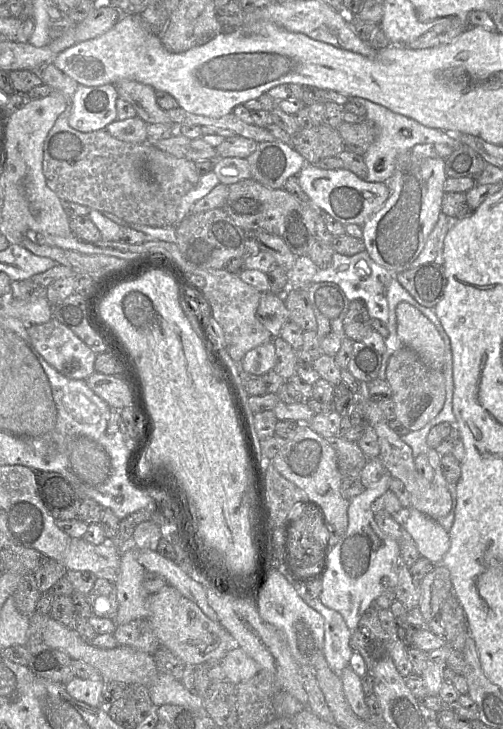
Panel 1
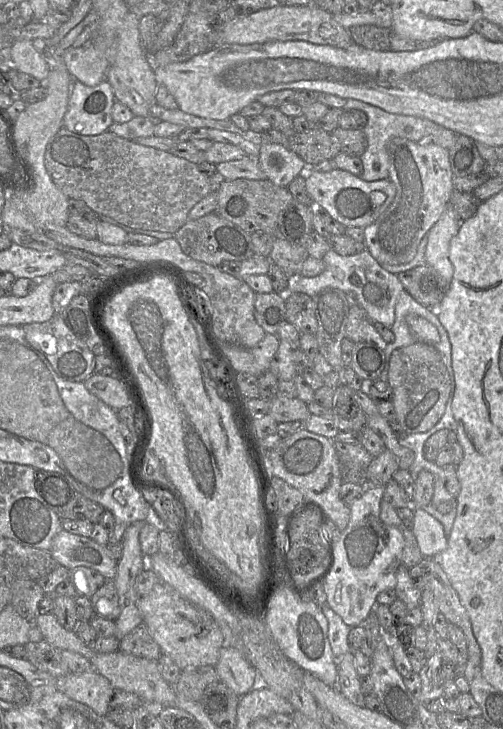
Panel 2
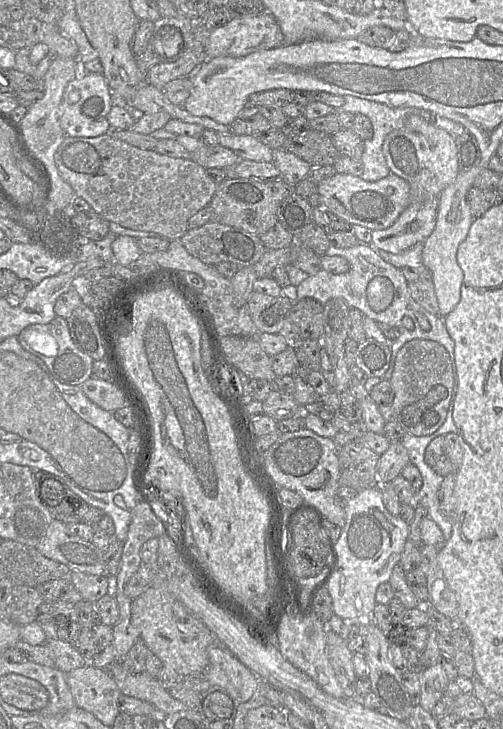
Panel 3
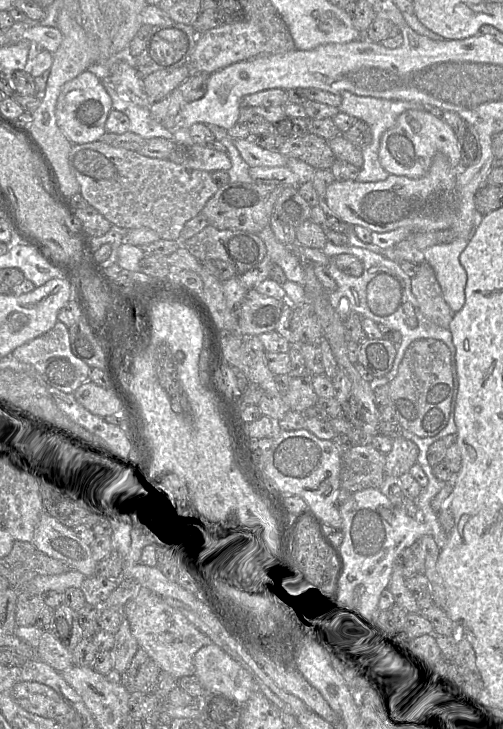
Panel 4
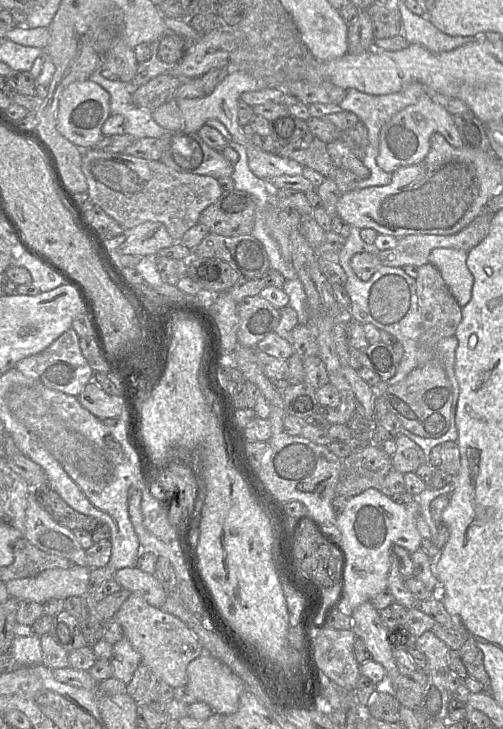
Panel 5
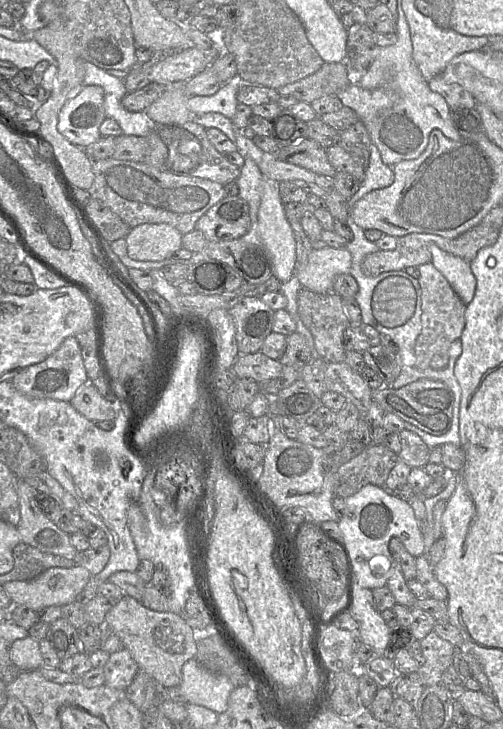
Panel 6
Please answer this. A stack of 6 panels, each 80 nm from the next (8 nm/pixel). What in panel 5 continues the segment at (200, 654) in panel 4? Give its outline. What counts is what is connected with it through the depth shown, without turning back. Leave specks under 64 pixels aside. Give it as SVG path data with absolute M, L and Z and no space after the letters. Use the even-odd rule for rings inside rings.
M203 652L188 664L186 671L186 686L197 701L208 704L215 713L237 711L246 685L226 664Z

